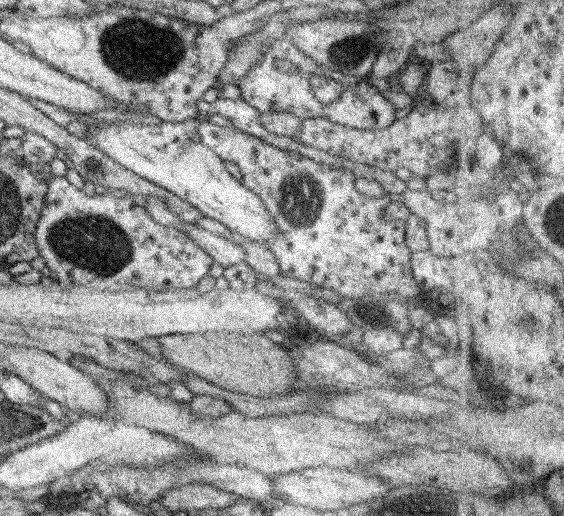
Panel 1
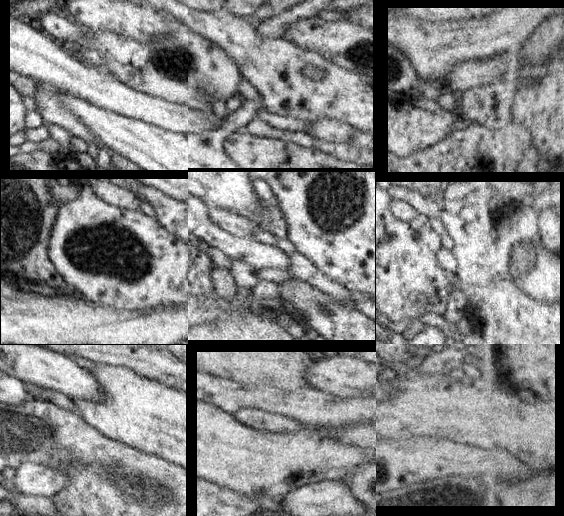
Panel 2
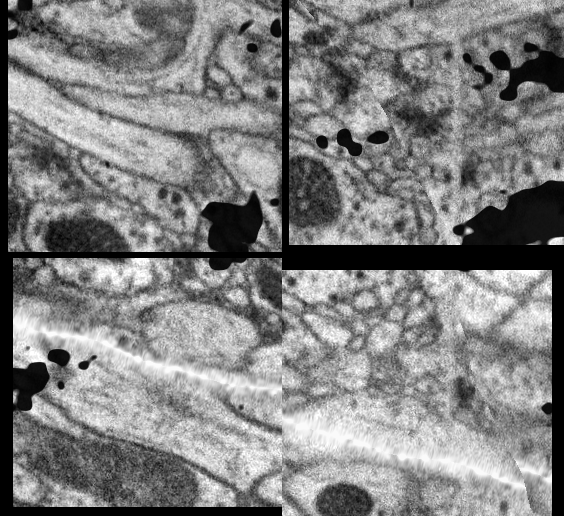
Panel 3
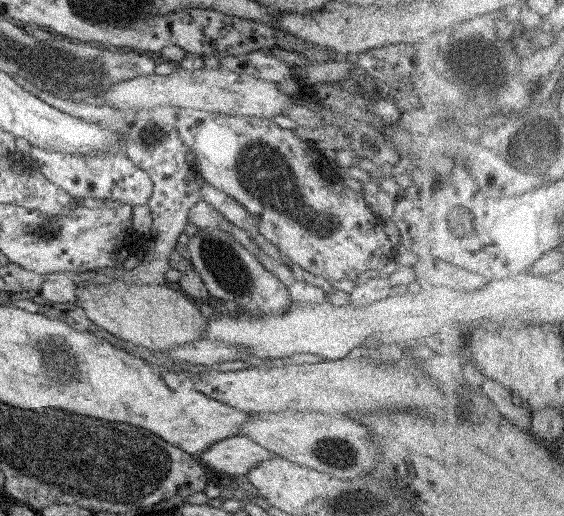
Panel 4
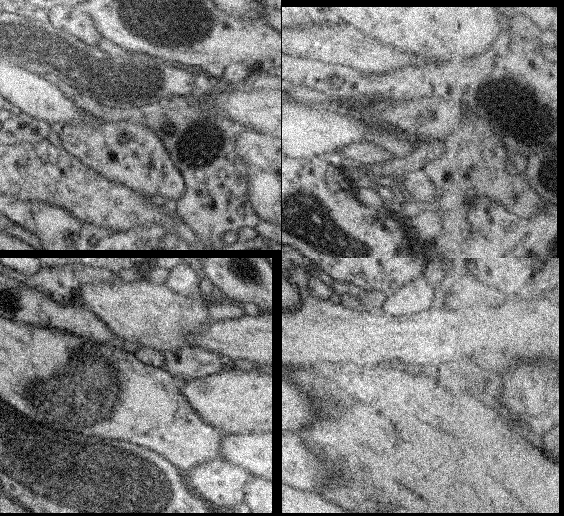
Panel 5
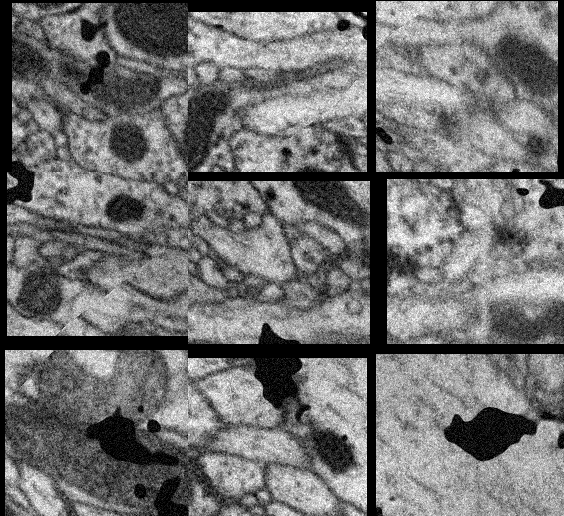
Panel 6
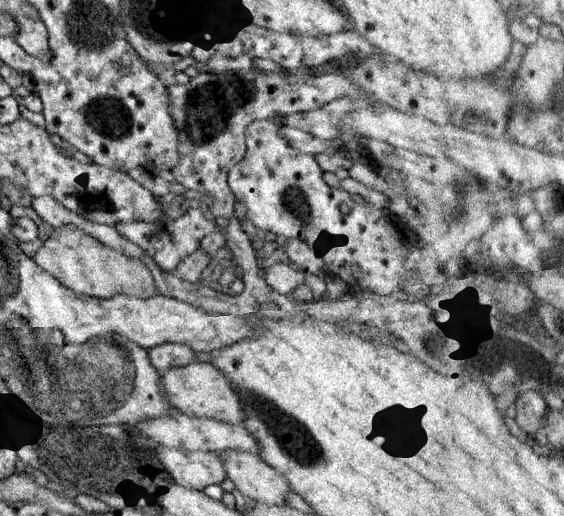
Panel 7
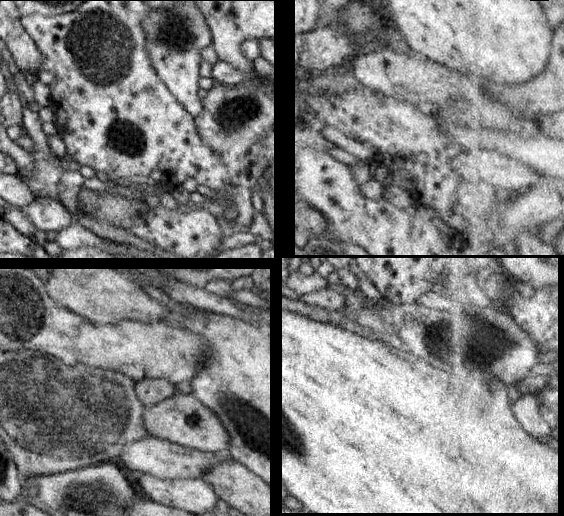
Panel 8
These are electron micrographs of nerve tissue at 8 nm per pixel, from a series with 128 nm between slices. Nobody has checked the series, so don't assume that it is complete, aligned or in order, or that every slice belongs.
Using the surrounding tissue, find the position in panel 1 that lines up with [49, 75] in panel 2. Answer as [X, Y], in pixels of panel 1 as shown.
[5, 77]

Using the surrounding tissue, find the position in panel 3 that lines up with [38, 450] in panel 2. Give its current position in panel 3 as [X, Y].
[35, 452]

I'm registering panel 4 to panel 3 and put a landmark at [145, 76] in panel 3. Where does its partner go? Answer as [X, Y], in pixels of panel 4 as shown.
[91, 58]

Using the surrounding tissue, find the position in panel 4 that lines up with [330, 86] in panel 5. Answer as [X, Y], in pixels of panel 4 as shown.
[301, 56]

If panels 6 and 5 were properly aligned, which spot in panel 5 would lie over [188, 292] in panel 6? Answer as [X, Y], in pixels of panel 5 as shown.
[168, 302]

